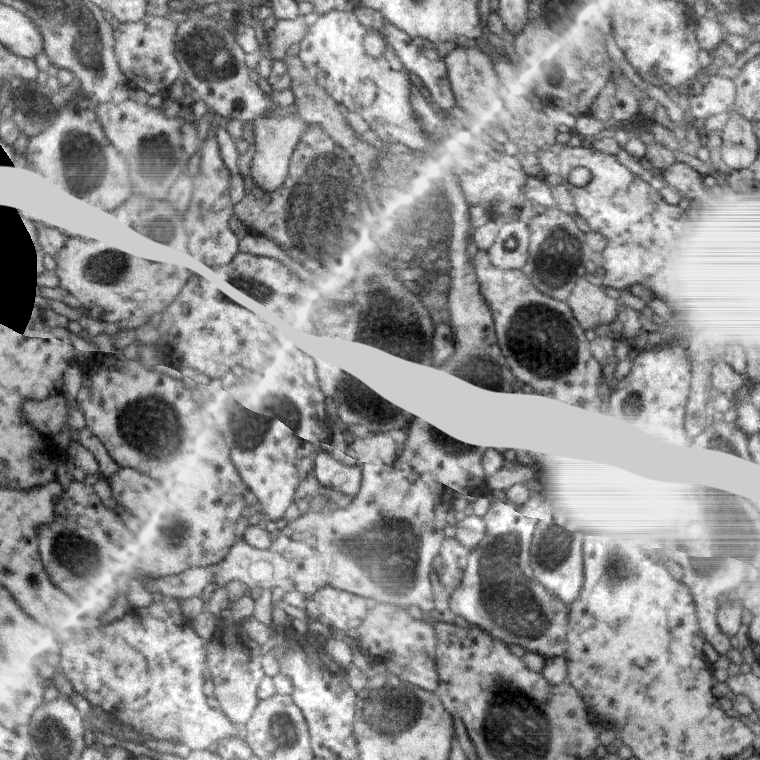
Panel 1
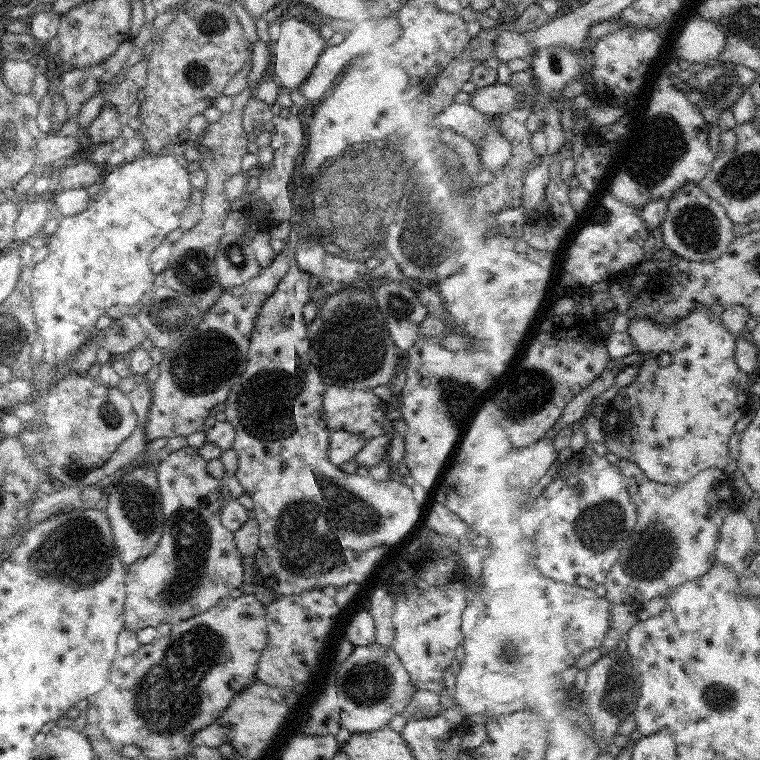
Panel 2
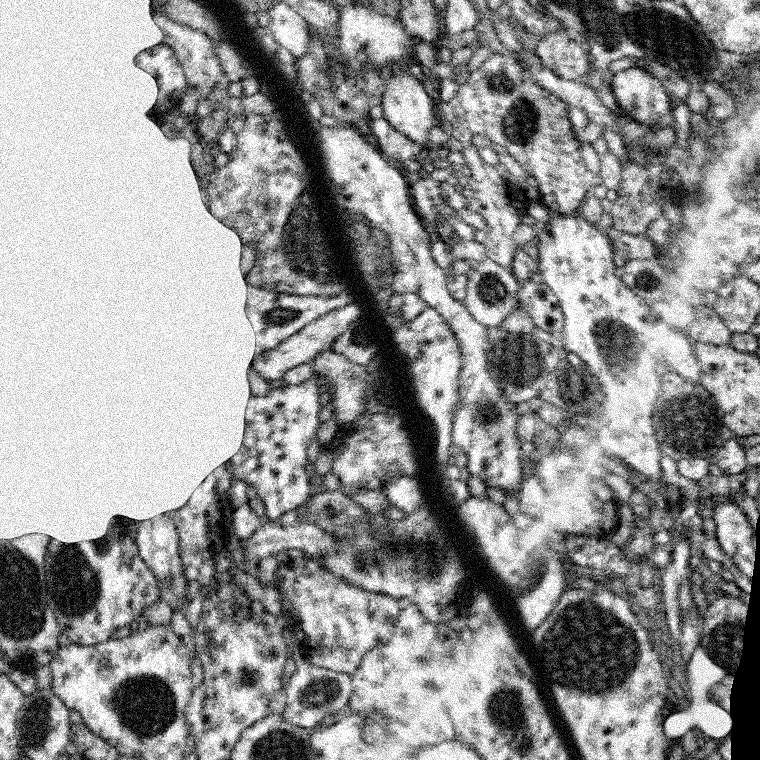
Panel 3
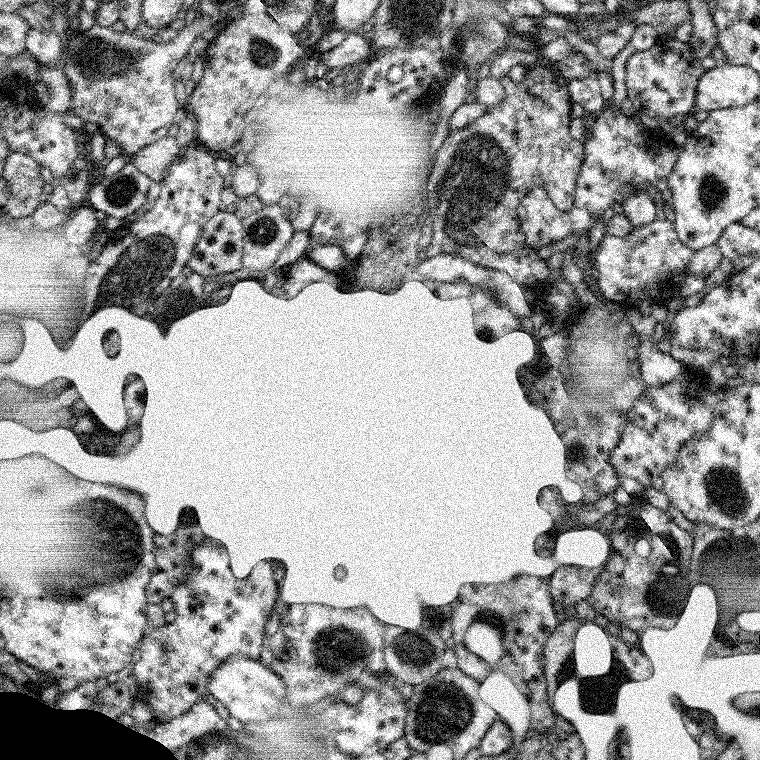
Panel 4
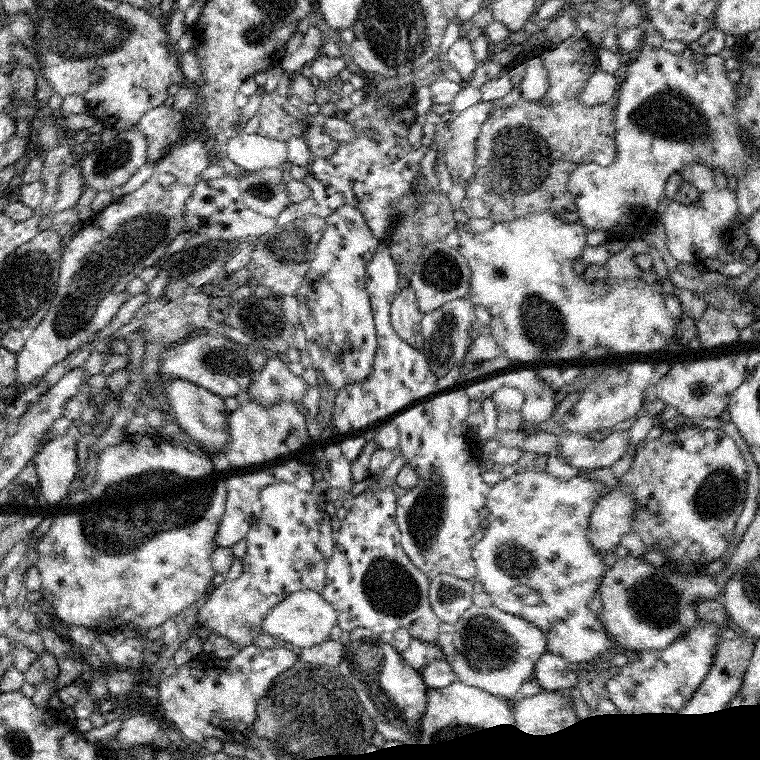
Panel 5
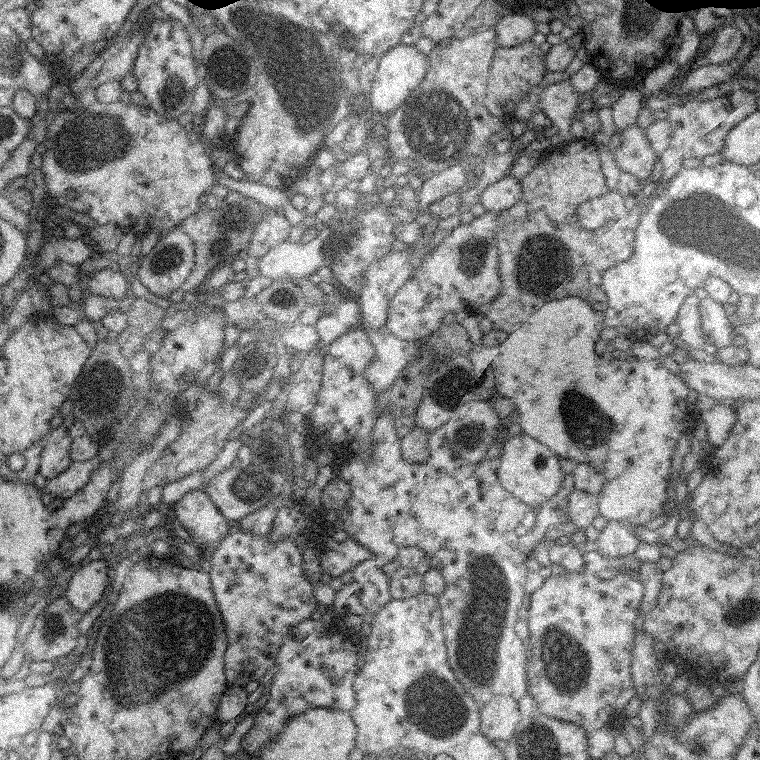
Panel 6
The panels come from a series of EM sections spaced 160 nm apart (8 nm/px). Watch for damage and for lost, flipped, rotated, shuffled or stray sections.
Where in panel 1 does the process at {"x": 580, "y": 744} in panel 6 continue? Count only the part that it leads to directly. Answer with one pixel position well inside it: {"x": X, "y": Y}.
{"x": 277, "y": 735}

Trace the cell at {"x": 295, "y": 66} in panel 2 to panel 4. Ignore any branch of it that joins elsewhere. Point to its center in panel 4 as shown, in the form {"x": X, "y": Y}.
{"x": 355, "y": 4}

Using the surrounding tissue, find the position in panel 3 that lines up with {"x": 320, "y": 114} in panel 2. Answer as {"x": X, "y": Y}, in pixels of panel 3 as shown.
{"x": 395, "y": 180}

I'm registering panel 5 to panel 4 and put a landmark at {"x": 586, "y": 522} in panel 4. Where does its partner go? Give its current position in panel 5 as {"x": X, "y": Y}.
{"x": 622, "y": 441}

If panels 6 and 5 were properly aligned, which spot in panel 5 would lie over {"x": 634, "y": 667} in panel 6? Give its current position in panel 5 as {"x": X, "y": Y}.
{"x": 601, "y": 562}

